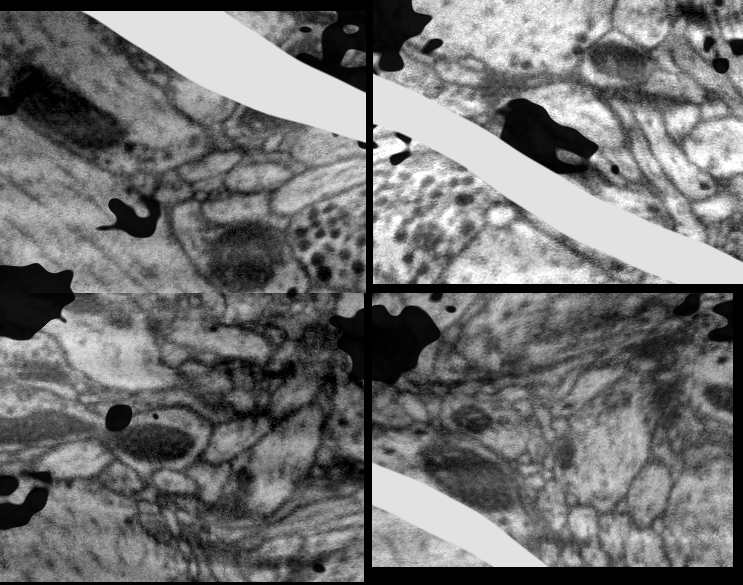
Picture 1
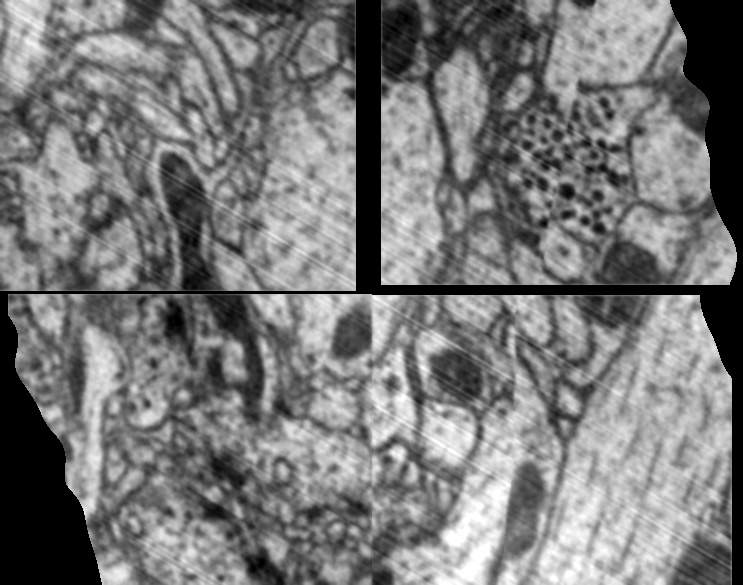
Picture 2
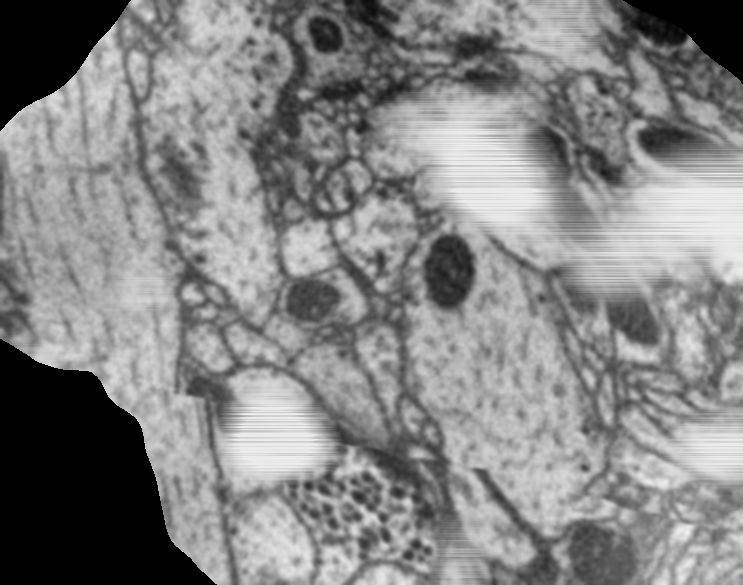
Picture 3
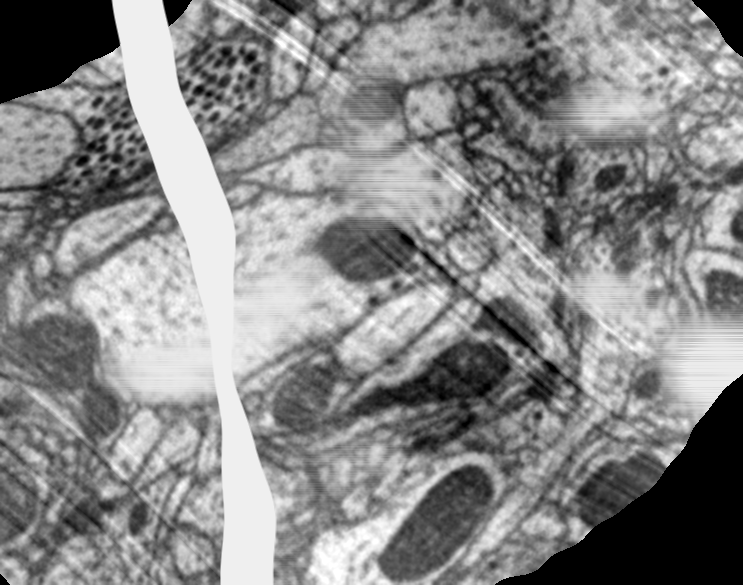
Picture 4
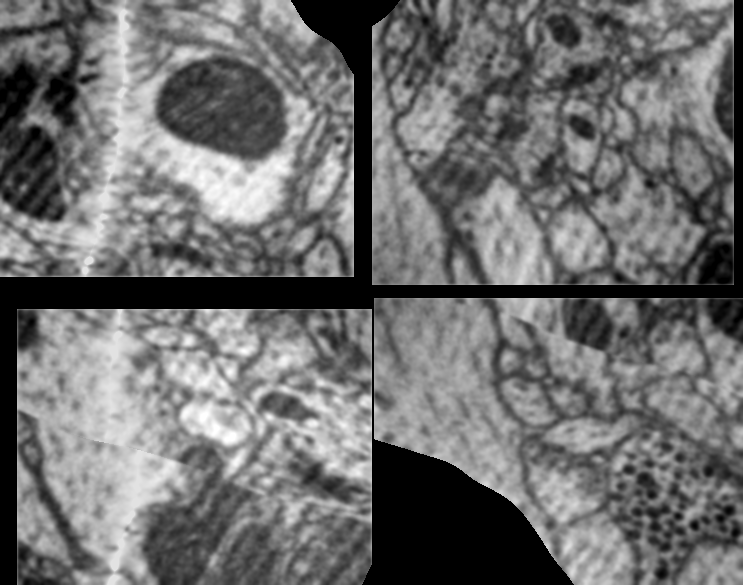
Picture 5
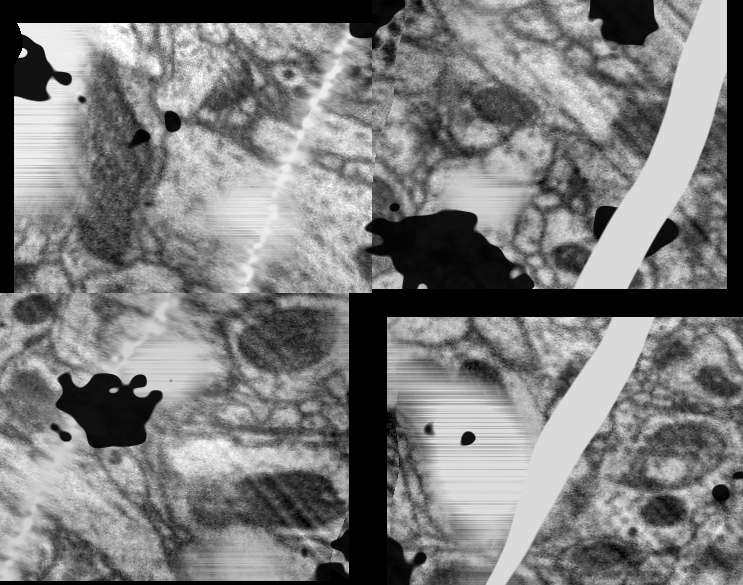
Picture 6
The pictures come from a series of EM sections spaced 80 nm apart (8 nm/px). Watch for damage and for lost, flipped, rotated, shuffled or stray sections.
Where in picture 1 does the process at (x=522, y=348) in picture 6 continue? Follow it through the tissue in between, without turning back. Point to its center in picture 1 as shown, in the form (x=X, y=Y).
(x=648, y=496)

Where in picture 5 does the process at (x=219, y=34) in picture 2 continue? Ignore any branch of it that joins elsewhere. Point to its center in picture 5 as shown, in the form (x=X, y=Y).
(x=226, y=426)

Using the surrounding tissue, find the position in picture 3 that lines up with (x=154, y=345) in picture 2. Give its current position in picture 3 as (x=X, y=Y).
(x=615, y=144)

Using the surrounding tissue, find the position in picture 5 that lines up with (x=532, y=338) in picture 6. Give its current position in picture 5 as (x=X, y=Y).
(x=665, y=118)

